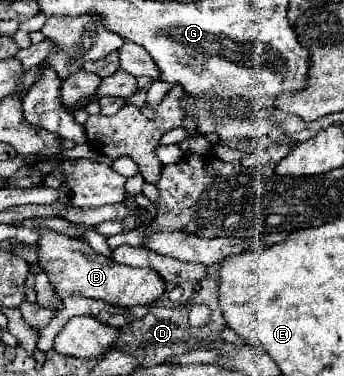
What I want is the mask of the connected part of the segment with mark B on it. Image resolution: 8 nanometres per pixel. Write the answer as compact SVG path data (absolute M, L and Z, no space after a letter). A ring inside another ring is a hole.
M37 228L41 234L39 240L39 262L43 272L49 276L55 294L63 300L67 296L85 296L103 300L111 306L135 306L135 304L153 304L165 292L165 282L149 268L129 268L113 262L107 256L97 254L87 242L57 234L49 228Z

